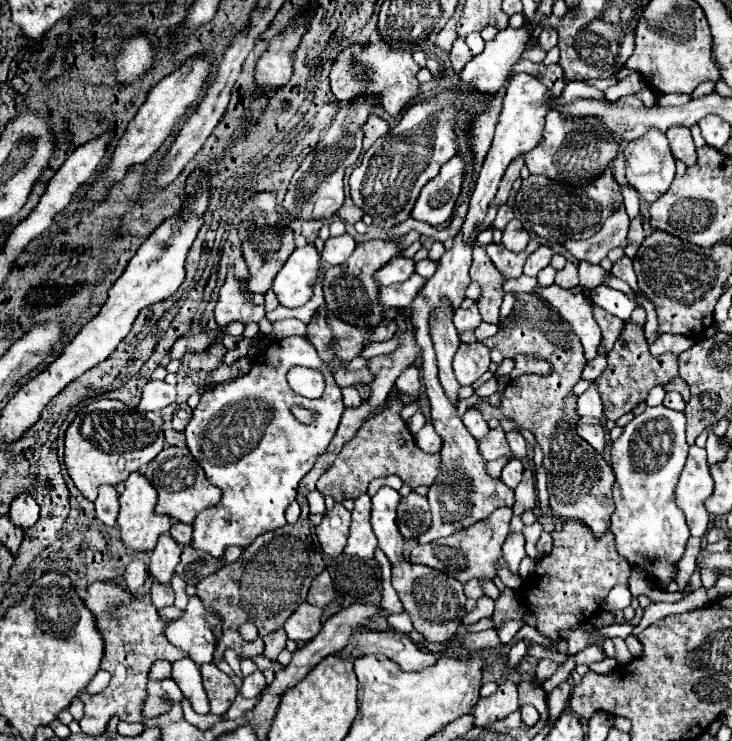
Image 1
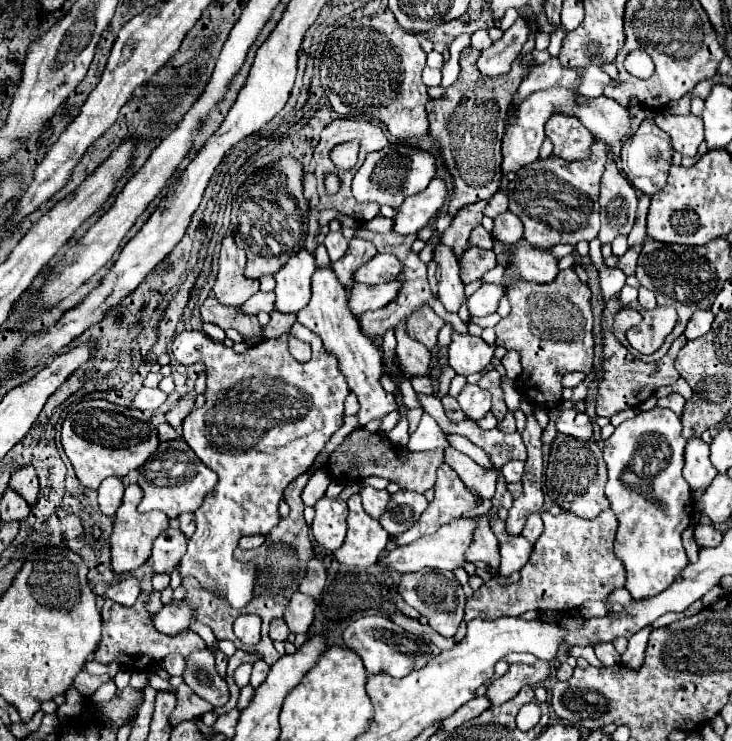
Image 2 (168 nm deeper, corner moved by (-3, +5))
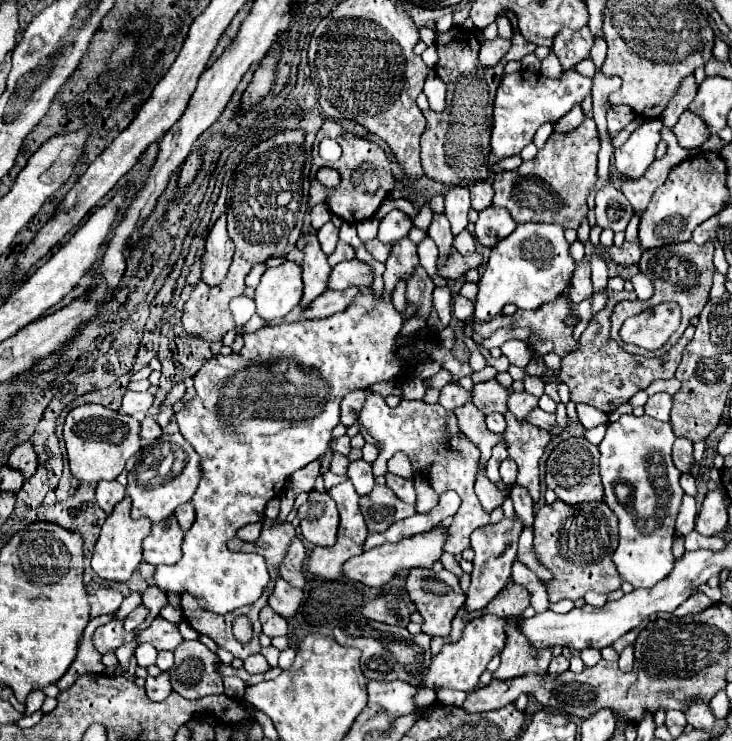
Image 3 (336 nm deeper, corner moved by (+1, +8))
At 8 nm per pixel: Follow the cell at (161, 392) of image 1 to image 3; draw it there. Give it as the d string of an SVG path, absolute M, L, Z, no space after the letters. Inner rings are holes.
M125 392L123 400L121 400L121 414L129 414L129 416L139 416L145 414L153 404L153 396L149 392Z

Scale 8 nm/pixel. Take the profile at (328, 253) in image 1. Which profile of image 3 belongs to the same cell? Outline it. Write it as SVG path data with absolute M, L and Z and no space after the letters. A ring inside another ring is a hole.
M327 222L327 224L323 224L323 228L319 228L317 230L317 238L319 238L319 244L321 244L321 250L329 256L333 250L335 250L335 246L337 246L337 240L339 240L339 230L331 224L331 222Z

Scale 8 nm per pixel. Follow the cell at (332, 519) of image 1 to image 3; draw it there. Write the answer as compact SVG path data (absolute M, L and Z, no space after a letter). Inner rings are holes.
M311 490L307 502L297 510L301 534L315 546L331 546L337 540L339 510L327 492Z

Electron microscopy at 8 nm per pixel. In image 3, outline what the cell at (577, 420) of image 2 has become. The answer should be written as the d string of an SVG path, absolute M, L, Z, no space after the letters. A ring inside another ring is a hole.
M535 408L531 410L525 420L537 428L543 428L543 430L549 430L551 426L555 426L555 414L549 414L549 412L543 412L541 408Z

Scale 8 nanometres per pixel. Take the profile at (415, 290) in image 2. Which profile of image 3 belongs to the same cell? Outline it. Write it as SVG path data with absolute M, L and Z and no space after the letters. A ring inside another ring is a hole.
M405 236L399 242L395 242L391 246L391 254L385 260L385 296L389 298L395 284L399 280L407 280L407 276L411 276L411 272L419 266L419 258L417 258L417 246Z

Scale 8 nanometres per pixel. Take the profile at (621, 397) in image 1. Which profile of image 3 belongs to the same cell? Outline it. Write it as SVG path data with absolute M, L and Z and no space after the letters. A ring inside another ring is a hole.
M621 291L621 292L609 292L609 302L607 302L607 308L603 308L603 312L599 312L599 316L595 316L595 320L591 320L591 324L587 326L587 330L583 332L581 336L581 342L577 346L577 350L569 352L567 356L561 358L561 368L559 372L551 372L543 358L533 358L527 366L527 372L529 374L543 374L543 376L557 376L561 382L565 382L571 390L571 400L575 404L583 402L583 404L589 404L605 414L617 410L621 404L625 404L633 394L637 394L639 390L645 390L653 380L659 380L659 378L673 378L675 376L675 370L679 366L679 360L681 360L681 352L685 348L685 344L693 338L693 326L689 326L683 336L679 338L679 342L667 352L663 354L661 358L645 358L645 356L637 356L637 354L629 354L625 352L611 336L609 336L609 330L611 330L611 312L615 308L617 302L621 300L634 301L637 299L637 295L634 291Z

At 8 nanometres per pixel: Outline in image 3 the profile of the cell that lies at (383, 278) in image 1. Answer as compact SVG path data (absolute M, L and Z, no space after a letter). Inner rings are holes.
M357 258L349 260L349 262L339 262L337 266L333 266L331 274L329 274L329 290L345 290L349 286L369 286L373 282L373 270L359 262Z

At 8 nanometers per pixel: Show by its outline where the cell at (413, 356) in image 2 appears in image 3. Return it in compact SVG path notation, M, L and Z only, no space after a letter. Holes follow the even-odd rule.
M399 280L397 282L397 286L395 286L395 290L393 290L393 304L397 306L397 308L405 308L405 304L407 304L407 298L405 298L405 284L403 284L405 280Z

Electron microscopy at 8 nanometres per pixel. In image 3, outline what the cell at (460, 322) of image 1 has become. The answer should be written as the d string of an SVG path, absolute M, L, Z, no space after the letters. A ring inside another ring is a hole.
M519 224L507 238L503 238L489 256L487 268L479 280L479 298L475 318L487 322L501 314L505 304L515 304L521 310L537 310L547 302L555 302L567 286L571 286L577 268L569 254L569 242L559 224Z

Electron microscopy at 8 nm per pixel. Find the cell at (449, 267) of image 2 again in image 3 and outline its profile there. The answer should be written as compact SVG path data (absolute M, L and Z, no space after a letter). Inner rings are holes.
M433 214L427 236L433 238L435 244L439 246L439 264L443 264L443 260L449 256L449 248L453 246L451 226L449 226L449 220L445 218L445 214Z

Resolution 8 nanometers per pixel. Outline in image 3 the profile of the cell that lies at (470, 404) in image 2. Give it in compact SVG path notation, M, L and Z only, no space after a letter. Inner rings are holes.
M451 382L451 384L447 384L447 386L441 388L439 404L441 404L445 410L455 410L455 408L463 406L469 398L471 398L469 392L465 392L459 382Z

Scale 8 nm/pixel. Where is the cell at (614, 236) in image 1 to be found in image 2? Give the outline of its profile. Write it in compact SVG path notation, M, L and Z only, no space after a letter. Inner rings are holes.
M607 153L607 167L601 179L601 231L599 241L611 243L619 235L629 235L637 211L637 193L619 173Z

